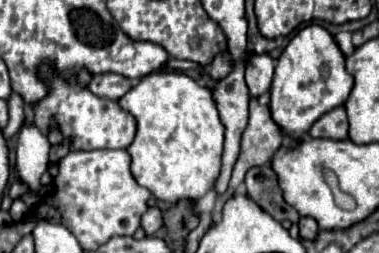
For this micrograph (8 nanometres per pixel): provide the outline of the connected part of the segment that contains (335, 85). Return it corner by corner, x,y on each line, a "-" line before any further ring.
311,24
287,44
277,60
269,102
271,118
281,128
281,132
289,134
293,142
299,142
315,120
319,120
325,112
345,104
351,88
353,78
345,72
343,52
325,28

